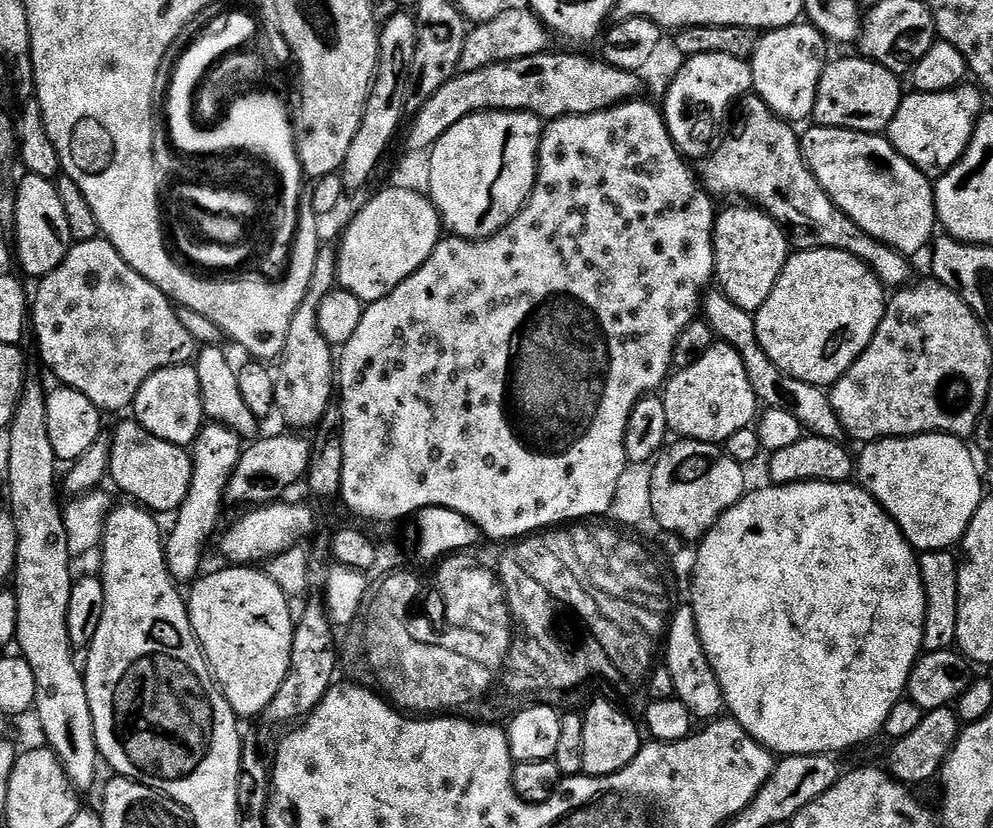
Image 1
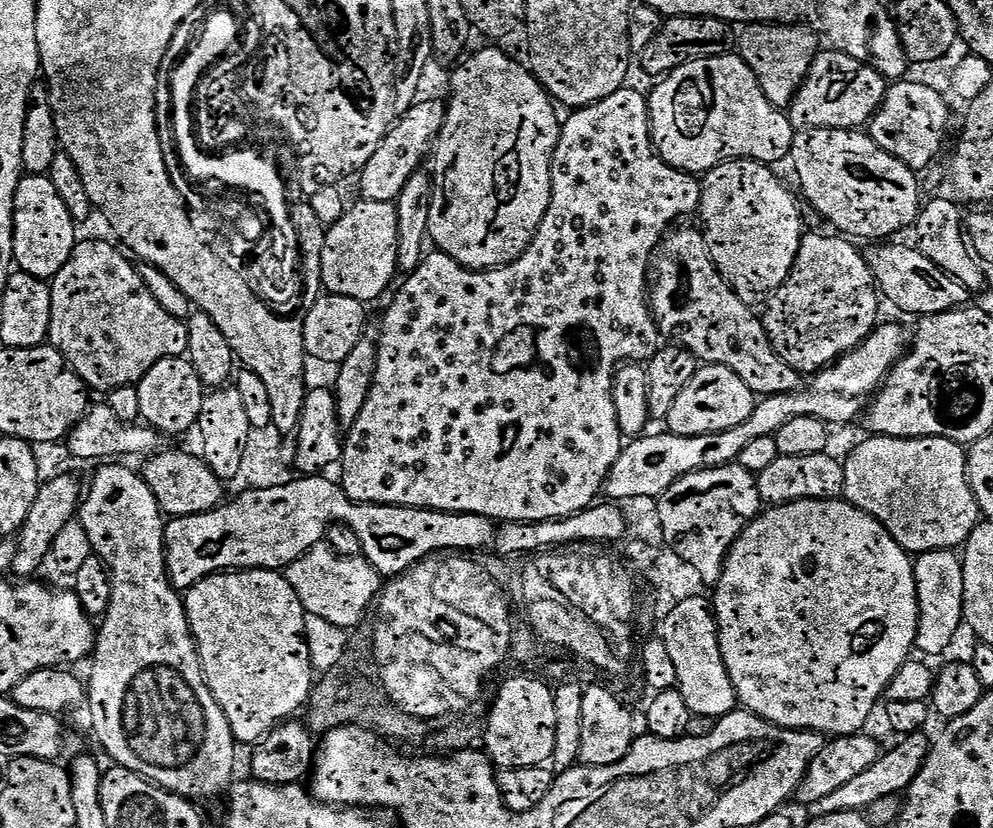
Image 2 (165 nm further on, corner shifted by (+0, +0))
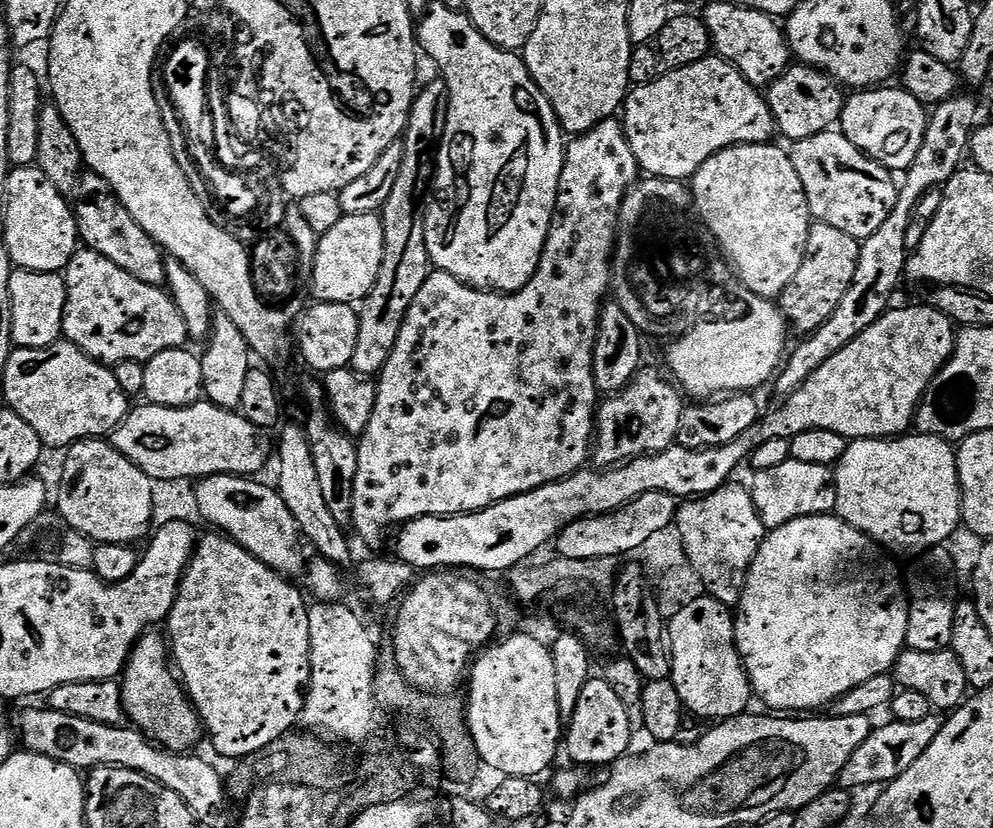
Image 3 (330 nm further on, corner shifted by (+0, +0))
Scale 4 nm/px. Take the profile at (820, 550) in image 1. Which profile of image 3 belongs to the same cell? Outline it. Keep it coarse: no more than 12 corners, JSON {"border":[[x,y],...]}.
{"border":[[835,514],[765,535],[734,616],[755,699],[891,673],[910,596]]}

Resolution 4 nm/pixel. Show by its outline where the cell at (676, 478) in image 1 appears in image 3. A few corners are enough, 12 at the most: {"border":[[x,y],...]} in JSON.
{"border":[[726,483],[674,521],[705,593],[740,603],[766,535],[751,491]]}

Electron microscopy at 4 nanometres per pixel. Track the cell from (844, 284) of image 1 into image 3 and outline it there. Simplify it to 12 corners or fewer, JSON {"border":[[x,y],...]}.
{"border":[[813,223],[778,298],[793,333],[817,332],[846,298],[861,241]]}

